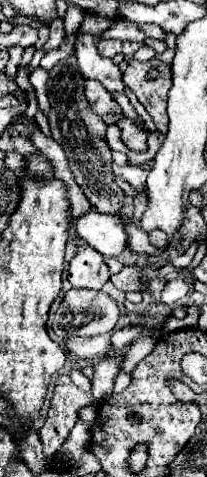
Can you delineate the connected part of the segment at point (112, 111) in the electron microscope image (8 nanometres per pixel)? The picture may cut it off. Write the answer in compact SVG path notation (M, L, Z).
M86 80L84 94L92 106L92 110L106 122L106 124L116 124L122 118L122 108L110 98L110 92L94 80Z

